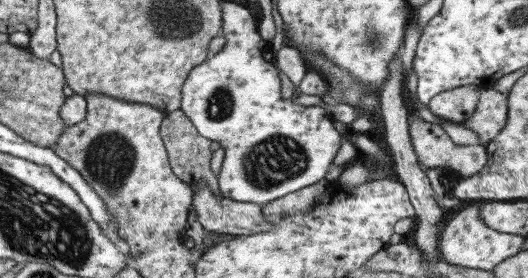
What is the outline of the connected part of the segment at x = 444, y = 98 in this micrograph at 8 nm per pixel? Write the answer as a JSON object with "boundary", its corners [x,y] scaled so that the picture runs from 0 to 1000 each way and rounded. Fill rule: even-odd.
{"boundary":[[[900,306],[862,313],[818,345],[807,385],[835,432],[873,442],[896,410],[907,335]]]}

